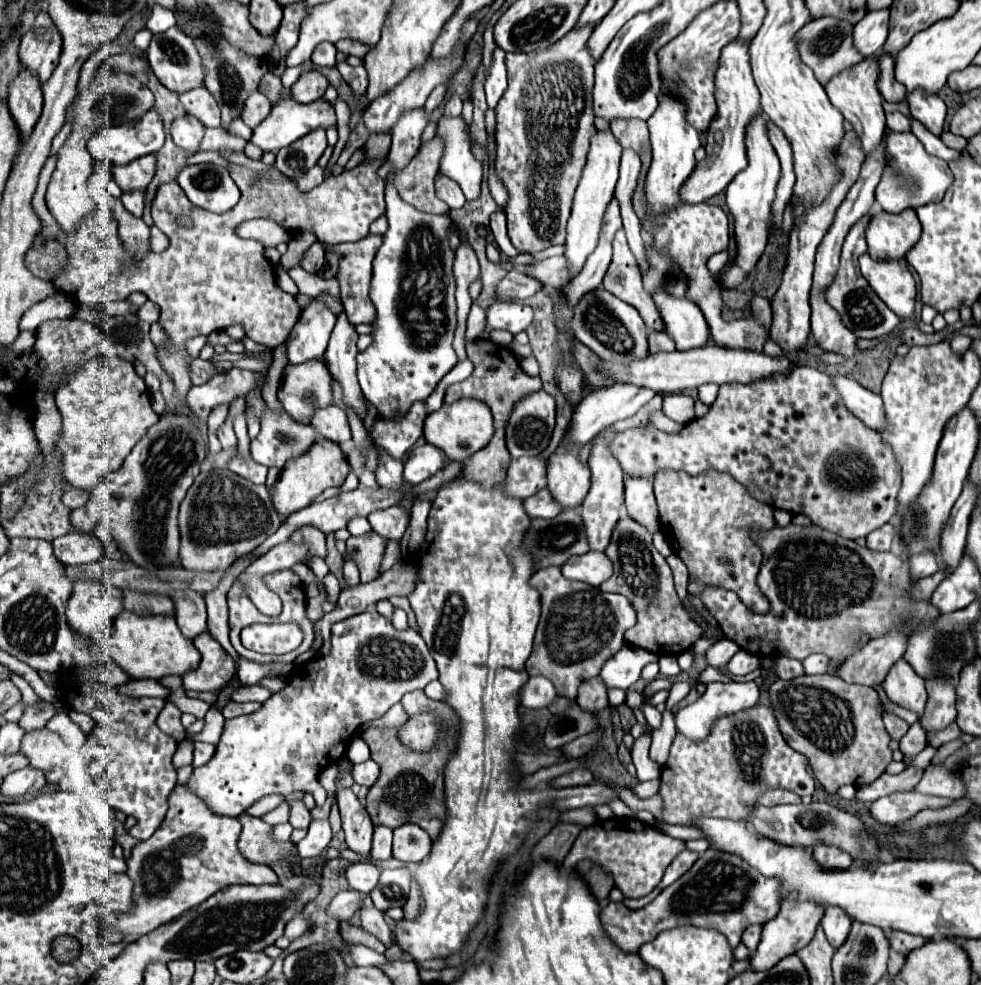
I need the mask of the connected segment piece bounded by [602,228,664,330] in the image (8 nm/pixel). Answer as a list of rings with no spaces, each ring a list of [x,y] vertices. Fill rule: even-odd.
[[[624,228],[616,232],[612,246],[614,246],[614,256],[602,286],[620,300],[632,304],[644,318],[648,330],[664,330],[664,322],[658,314],[658,308],[654,306],[652,296],[642,286],[642,274],[634,254],[628,248]]]

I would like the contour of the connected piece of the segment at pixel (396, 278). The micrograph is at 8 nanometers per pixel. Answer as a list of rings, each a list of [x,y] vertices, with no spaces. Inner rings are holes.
[[[390,174],[386,180],[388,232],[384,234],[384,244],[380,246],[374,258],[374,276],[372,276],[372,290],[370,290],[370,298],[376,306],[376,322],[372,324],[374,342],[356,358],[358,380],[364,398],[370,400],[378,408],[378,414],[386,420],[404,416],[416,400],[426,400],[434,392],[440,378],[448,374],[458,362],[456,352],[452,348],[452,338],[456,330],[456,300],[454,300],[456,280],[452,274],[454,252],[450,250],[450,242],[448,242],[448,226],[452,224],[452,220],[446,216],[418,212],[414,206],[406,204],[398,196],[392,178],[394,174]],[[438,294],[442,296],[442,300],[438,304],[430,302],[430,298]]]

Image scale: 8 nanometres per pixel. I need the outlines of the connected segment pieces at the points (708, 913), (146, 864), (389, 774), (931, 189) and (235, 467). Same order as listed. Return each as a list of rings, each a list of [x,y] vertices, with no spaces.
[[[708,848],[694,866],[674,884],[664,888],[654,902],[640,910],[630,910],[622,902],[610,902],[602,914],[606,934],[624,952],[638,952],[642,944],[654,940],[660,932],[674,926],[702,926],[722,932],[730,946],[740,944],[742,932],[750,924],[766,924],[780,910],[780,880],[764,878],[756,868],[748,866],[740,856],[716,848]]]
[[[176,784],[168,796],[168,812],[160,830],[148,842],[138,842],[128,858],[126,874],[134,880],[136,906],[128,914],[106,916],[104,920],[128,938],[136,938],[178,918],[220,888],[232,884],[276,884],[278,876],[270,866],[252,864],[240,854],[236,842],[241,830],[236,818],[208,810],[206,802],[192,794],[188,786]]]
[[[370,728],[362,734],[362,740],[366,740],[372,760],[378,762],[382,770],[380,778],[368,792],[366,810],[370,812],[372,822],[396,828],[416,818],[416,824],[422,826],[430,838],[436,838],[440,826],[444,826],[444,784],[440,784],[440,772],[444,770],[440,768],[440,762],[448,758],[448,750],[452,750],[452,742],[456,742],[456,732],[450,730],[448,736],[440,740],[438,748],[430,752],[414,752],[400,744],[396,728]]]
[[[892,132],[886,136],[886,152],[888,164],[882,176],[882,182],[876,188],[876,202],[884,212],[898,214],[906,208],[918,208],[928,202],[940,202],[952,184],[952,172],[946,162],[928,154],[924,146],[920,146],[918,138],[912,132]]]
[[[234,454],[230,460],[228,460],[228,468],[234,472],[234,474],[240,474],[242,478],[254,482],[254,484],[264,484],[266,482],[266,474],[268,474],[268,468],[262,466],[262,464],[256,464],[252,458],[242,458],[238,454]]]

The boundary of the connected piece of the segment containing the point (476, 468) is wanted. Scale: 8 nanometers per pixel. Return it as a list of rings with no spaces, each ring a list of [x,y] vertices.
[[[504,424],[496,426],[496,432],[488,446],[478,450],[474,456],[464,460],[462,478],[484,484],[486,488],[504,480],[504,474],[510,464],[508,448],[504,446]]]

